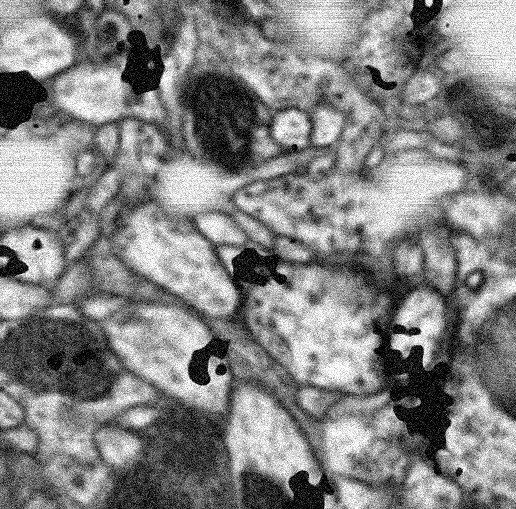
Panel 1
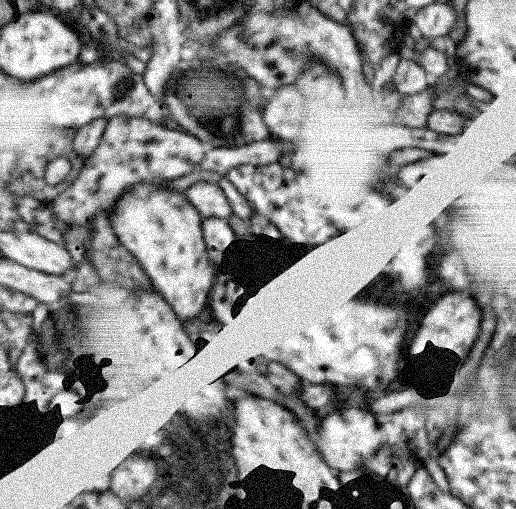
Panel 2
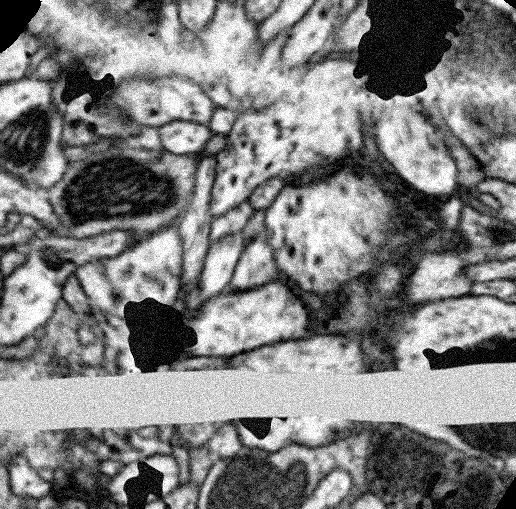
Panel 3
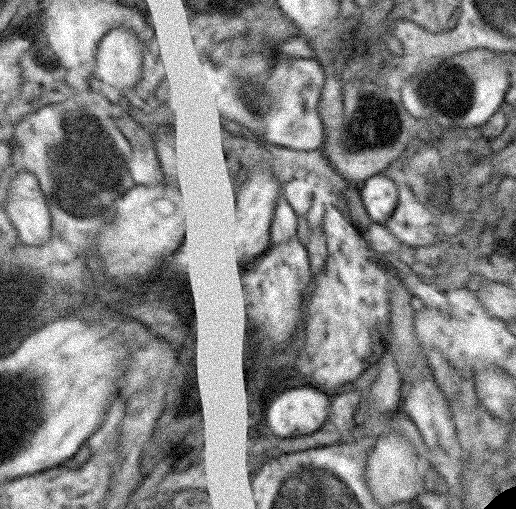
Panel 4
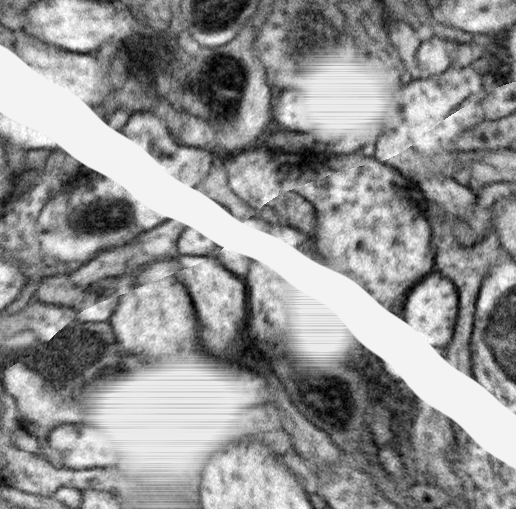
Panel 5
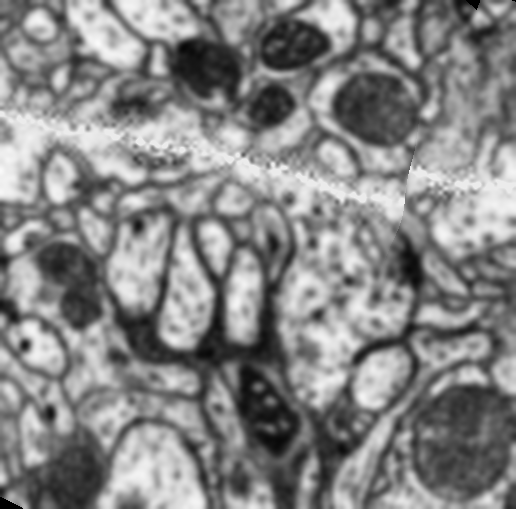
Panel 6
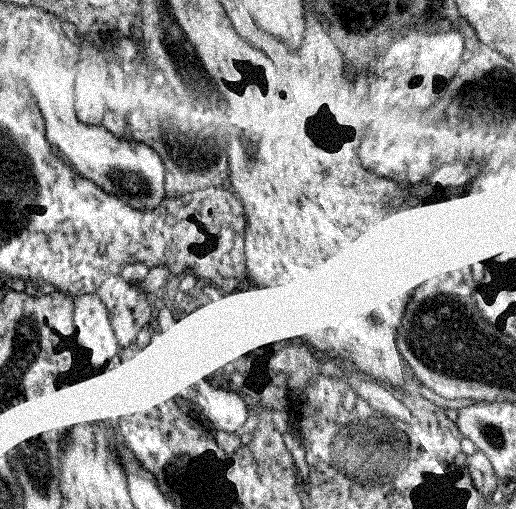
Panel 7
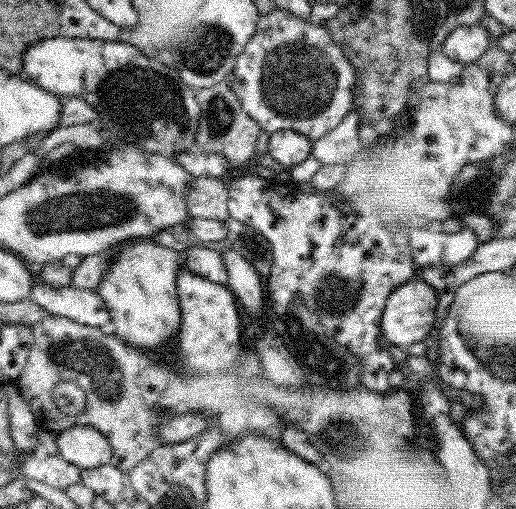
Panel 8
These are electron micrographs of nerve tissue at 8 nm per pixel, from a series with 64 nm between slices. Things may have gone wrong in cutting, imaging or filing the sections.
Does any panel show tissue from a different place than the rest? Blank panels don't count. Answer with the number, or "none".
7

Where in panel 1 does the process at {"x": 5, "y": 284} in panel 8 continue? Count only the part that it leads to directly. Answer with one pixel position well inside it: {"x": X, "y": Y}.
{"x": 33, "y": 255}

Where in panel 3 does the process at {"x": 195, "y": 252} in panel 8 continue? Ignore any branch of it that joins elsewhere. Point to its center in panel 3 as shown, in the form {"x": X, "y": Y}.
{"x": 254, "y": 264}

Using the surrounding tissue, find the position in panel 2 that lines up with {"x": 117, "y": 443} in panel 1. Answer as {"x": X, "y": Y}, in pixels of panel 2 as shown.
{"x": 128, "y": 465}

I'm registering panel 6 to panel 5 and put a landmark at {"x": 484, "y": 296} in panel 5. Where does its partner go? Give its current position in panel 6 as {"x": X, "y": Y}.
{"x": 439, "y": 383}

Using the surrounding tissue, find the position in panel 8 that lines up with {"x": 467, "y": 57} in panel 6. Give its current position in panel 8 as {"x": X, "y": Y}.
{"x": 349, "y": 28}

